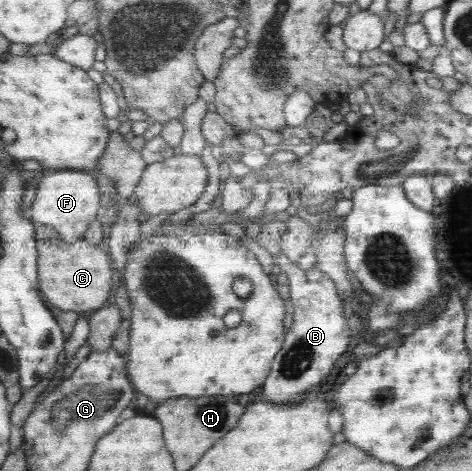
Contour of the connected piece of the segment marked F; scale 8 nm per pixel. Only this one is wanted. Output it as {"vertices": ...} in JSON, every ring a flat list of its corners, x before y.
{"vertices":[[59,169,48,171,42,176,36,189,29,218,35,224,47,225,60,232,62,240,72,244,84,238,89,225,100,210,100,192,94,176,78,169]]}

